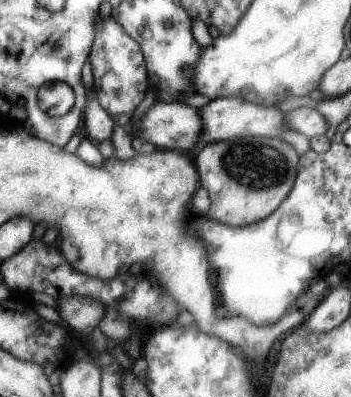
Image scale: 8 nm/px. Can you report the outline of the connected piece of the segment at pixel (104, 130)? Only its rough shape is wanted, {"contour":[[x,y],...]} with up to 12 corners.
{"contour":[[95,86],[84,109],[86,141],[112,138],[111,117],[97,100]]}

